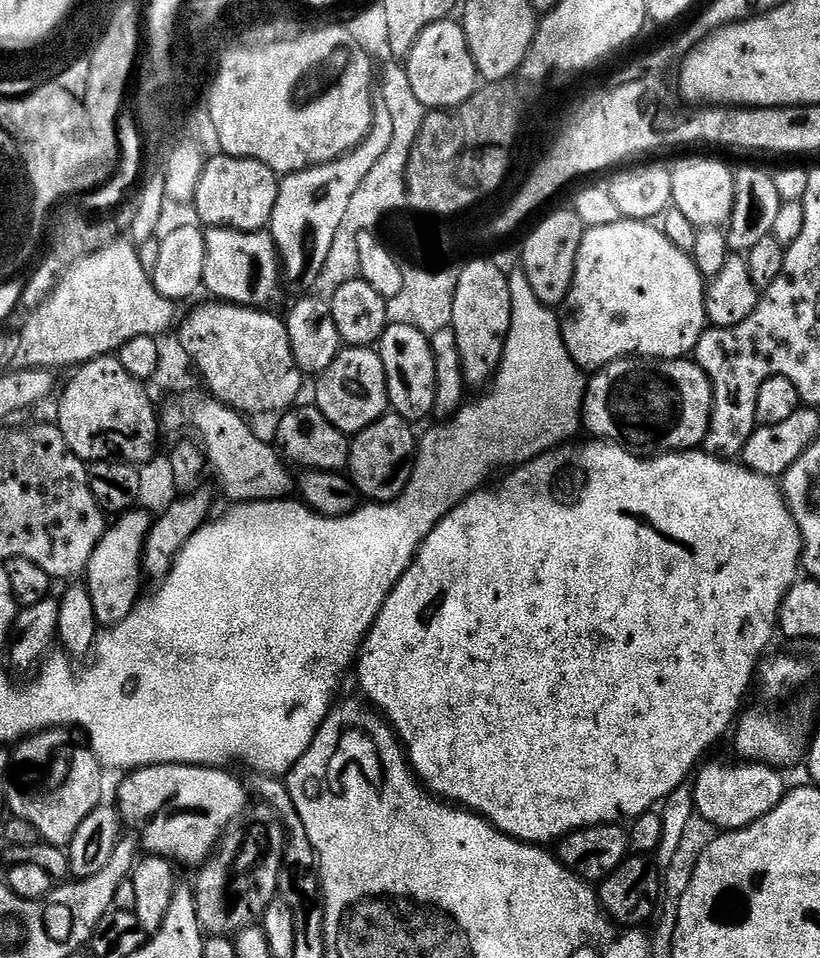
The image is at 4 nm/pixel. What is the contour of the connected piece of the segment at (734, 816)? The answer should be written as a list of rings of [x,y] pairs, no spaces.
[[[736,762],[733,768],[728,764],[707,764],[695,773],[696,789],[692,796],[696,799],[695,811],[698,815],[716,825],[717,829],[735,830],[750,826],[782,802],[786,791],[784,776],[780,773],[783,771],[751,762]]]

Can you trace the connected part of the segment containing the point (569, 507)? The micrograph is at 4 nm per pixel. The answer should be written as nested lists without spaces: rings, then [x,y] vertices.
[[[593,439],[588,443],[592,444],[573,443],[571,446],[560,446],[553,451],[535,456],[532,460],[526,460],[523,464],[513,467],[509,471],[512,473],[501,484],[494,485],[495,483],[493,483],[491,487],[485,486],[480,491],[473,492],[458,507],[447,512],[434,526],[430,535],[420,544],[420,549],[416,551],[416,557],[412,560],[412,565],[408,567],[406,574],[402,574],[402,578],[386,598],[374,626],[368,632],[364,644],[360,647],[358,657],[360,688],[368,695],[369,701],[367,700],[367,703],[391,723],[396,735],[400,737],[401,744],[406,749],[409,765],[412,771],[416,773],[416,779],[420,781],[421,785],[437,797],[443,798],[456,806],[463,805],[465,809],[483,816],[499,832],[505,832],[512,839],[519,840],[528,846],[531,846],[531,844],[548,844],[551,840],[553,842],[559,841],[568,833],[576,832],[579,828],[589,828],[599,824],[631,822],[637,816],[644,816],[647,812],[653,811],[659,800],[664,800],[671,792],[678,791],[687,780],[689,783],[690,777],[697,771],[701,761],[705,759],[703,756],[727,732],[729,735],[730,729],[735,725],[742,711],[740,703],[743,702],[748,687],[754,684],[758,665],[765,655],[763,652],[767,650],[772,635],[774,637],[777,635],[782,602],[786,598],[788,589],[796,583],[802,572],[804,539],[794,522],[792,511],[789,510],[788,504],[784,500],[781,485],[773,477],[758,474],[750,468],[745,468],[743,463],[740,462],[719,460],[709,456],[703,450],[670,452],[645,458],[628,451],[621,444],[598,439]]]

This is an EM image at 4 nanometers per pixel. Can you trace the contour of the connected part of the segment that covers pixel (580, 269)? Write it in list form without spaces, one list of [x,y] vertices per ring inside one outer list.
[[[622,218],[610,226],[598,226],[597,228],[587,229],[580,243],[580,249],[578,250],[576,273],[574,274],[572,289],[568,292],[566,307],[563,309],[563,311],[565,310],[564,316],[562,312],[562,331],[564,333],[564,341],[566,342],[566,350],[570,354],[572,361],[588,374],[595,374],[599,372],[601,368],[606,367],[610,362],[623,360],[625,358],[683,360],[691,357],[698,346],[698,338],[702,338],[705,328],[709,327],[708,315],[706,314],[706,302],[704,301],[705,291],[705,278],[698,270],[698,266],[695,262],[692,261],[691,255],[687,252],[683,252],[678,246],[672,244],[670,238],[668,238],[664,232],[664,229],[655,223]]]

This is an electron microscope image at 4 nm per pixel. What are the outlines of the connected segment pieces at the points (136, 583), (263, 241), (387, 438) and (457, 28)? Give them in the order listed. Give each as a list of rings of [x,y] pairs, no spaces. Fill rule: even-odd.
[[[129,510],[119,517],[117,524],[113,523],[108,531],[98,542],[94,554],[90,554],[88,571],[86,573],[86,583],[90,590],[90,602],[94,602],[94,614],[96,621],[102,626],[121,624],[134,609],[141,599],[140,576],[145,575],[144,570],[144,543],[152,530],[153,517],[147,516],[141,510]]]
[[[208,228],[205,231],[204,237],[206,238],[206,270],[204,271],[204,287],[205,293],[209,292],[209,297],[215,298],[220,302],[227,302],[230,304],[239,304],[250,308],[259,308],[261,310],[267,309],[268,304],[272,304],[280,296],[280,286],[282,287],[282,263],[279,249],[276,248],[275,240],[272,233],[268,230],[261,230],[258,232],[239,232],[233,228]]]
[[[385,414],[378,422],[355,433],[348,450],[347,471],[365,501],[391,502],[406,490],[418,451],[418,436],[412,433],[412,428],[401,416]]]
[[[449,18],[430,25],[414,42],[406,57],[410,86],[428,110],[447,110],[464,104],[478,90],[478,77],[463,23]]]

